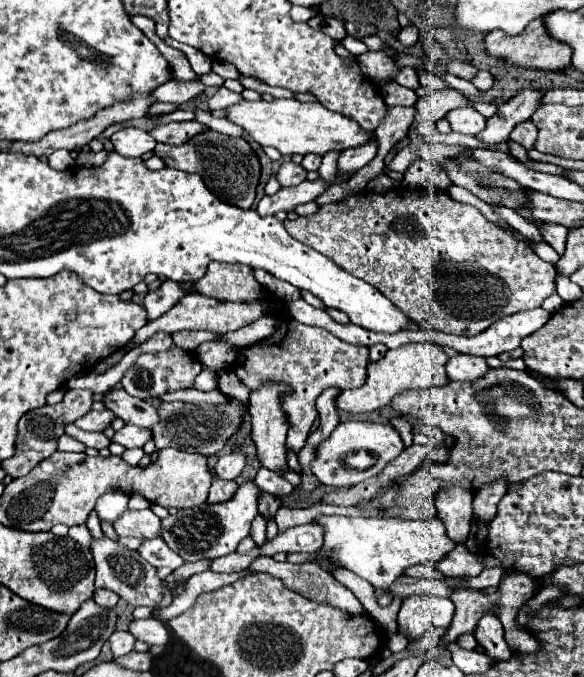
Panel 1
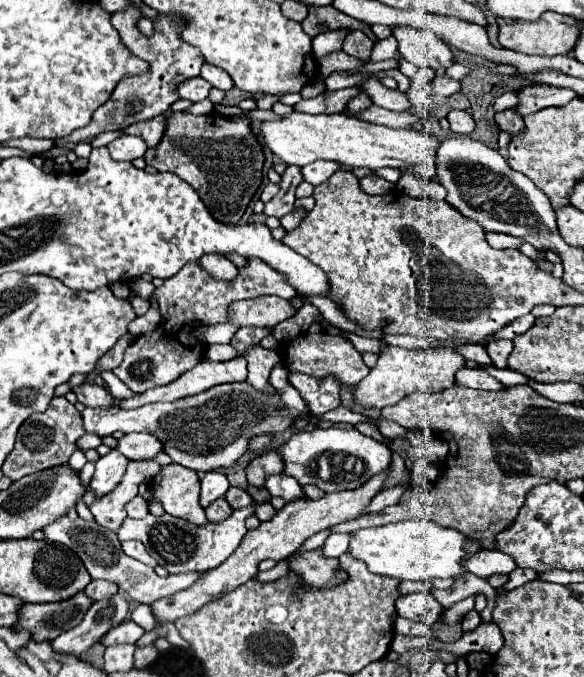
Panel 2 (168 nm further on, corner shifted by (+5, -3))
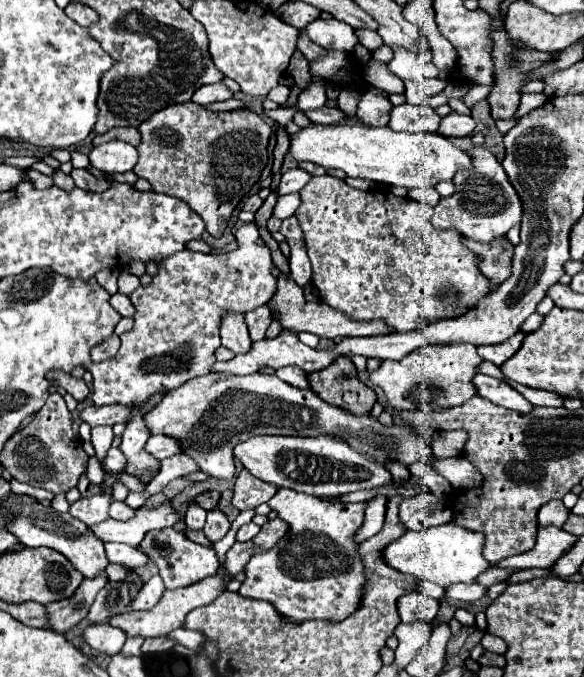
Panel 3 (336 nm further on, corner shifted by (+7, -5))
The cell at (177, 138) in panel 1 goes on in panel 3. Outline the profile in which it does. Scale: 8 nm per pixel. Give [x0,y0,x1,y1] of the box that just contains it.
[94,127,140,145]

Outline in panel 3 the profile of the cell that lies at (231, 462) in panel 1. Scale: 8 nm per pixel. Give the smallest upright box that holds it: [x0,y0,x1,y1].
[184,501,206,529]

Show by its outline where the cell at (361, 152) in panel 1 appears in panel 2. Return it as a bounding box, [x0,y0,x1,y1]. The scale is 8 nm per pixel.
[302,161,340,187]

